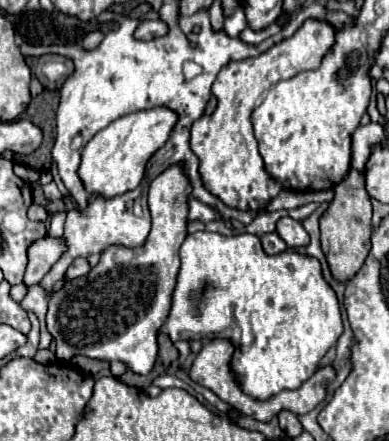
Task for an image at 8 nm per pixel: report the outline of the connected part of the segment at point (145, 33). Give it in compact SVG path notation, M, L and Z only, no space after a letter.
M143 20L135 32L135 38L139 40L151 40L151 38L157 38L157 36L163 36L167 34L169 26L163 22L163 20Z

